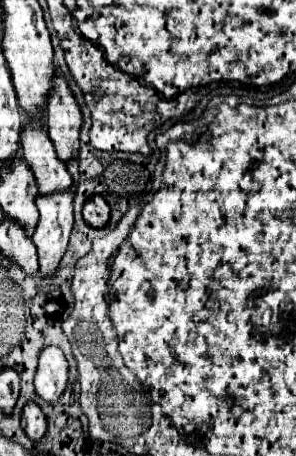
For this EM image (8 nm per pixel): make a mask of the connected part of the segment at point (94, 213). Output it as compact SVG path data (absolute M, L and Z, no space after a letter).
M99 194L89 196L83 204L83 218L93 228L105 226L109 220L109 204L105 202L105 198Z

